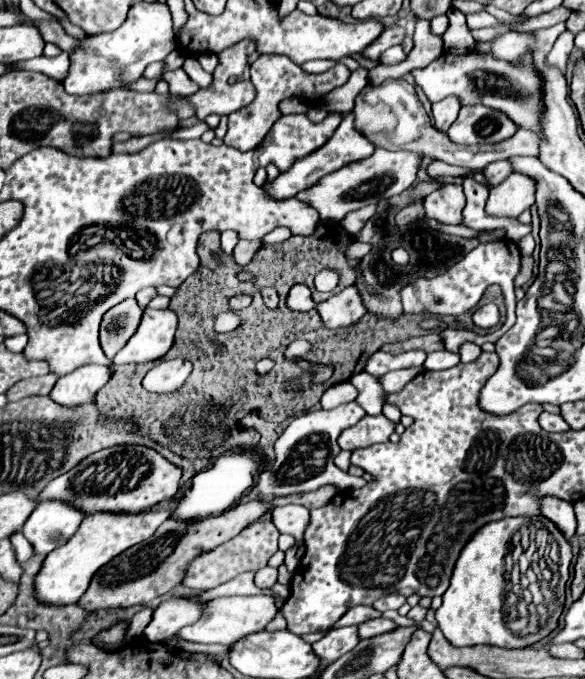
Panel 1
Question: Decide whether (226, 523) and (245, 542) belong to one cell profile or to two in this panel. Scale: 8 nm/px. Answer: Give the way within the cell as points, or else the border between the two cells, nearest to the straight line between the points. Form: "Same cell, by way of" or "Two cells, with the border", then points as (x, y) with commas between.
Two cells, with the border (180, 584), (185, 575), (185, 568), (198, 555), (211, 551), (218, 547), (218, 545), (233, 539), (252, 524)

